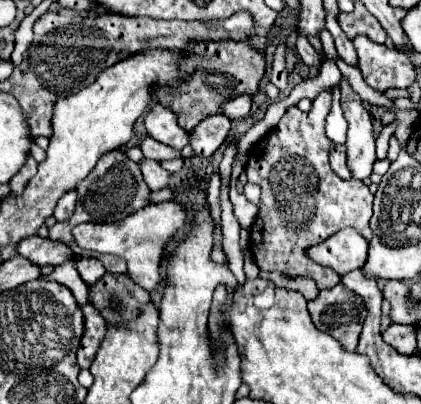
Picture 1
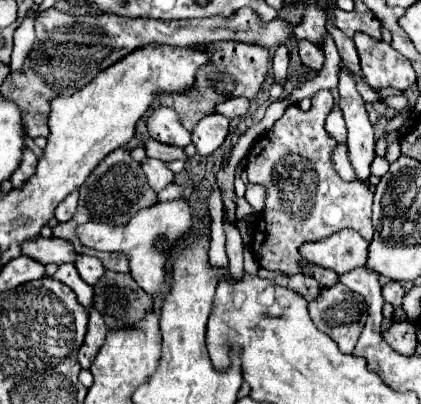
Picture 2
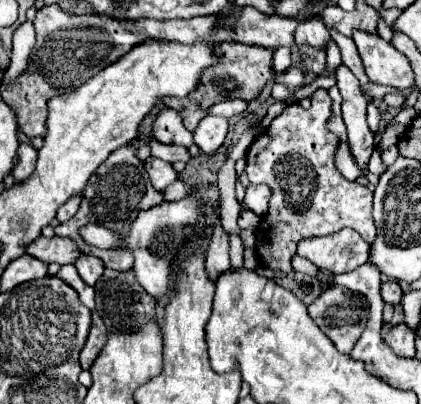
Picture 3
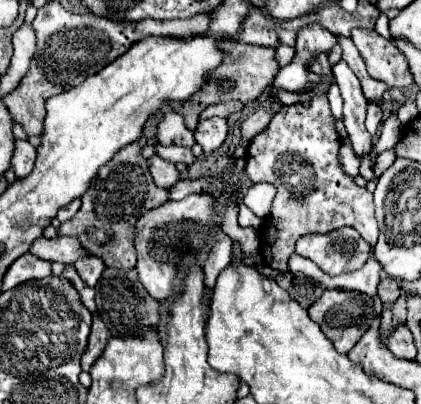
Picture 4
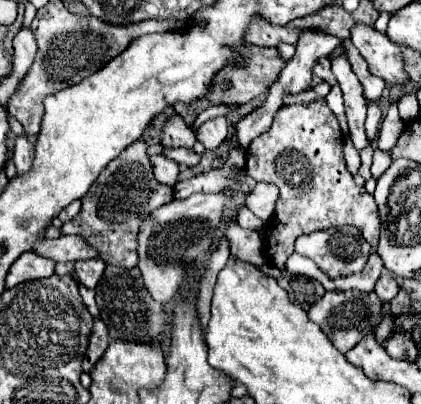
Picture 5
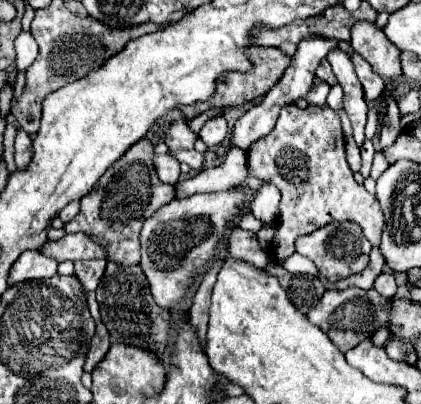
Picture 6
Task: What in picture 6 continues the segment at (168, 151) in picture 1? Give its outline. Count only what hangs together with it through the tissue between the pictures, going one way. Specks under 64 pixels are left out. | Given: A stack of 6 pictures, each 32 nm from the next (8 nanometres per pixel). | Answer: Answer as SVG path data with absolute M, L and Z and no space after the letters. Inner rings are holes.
M178 150L178 152L168 152L168 154L174 156L178 162L188 164L190 168L200 168L204 162L204 154L196 150Z

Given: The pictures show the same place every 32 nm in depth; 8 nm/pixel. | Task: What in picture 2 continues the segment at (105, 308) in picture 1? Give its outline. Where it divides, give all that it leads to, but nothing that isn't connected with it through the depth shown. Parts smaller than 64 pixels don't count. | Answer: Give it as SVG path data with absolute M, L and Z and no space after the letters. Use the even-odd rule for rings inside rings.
M106 272L94 284L94 308L104 316L108 328L128 328L152 308L152 296L132 276Z

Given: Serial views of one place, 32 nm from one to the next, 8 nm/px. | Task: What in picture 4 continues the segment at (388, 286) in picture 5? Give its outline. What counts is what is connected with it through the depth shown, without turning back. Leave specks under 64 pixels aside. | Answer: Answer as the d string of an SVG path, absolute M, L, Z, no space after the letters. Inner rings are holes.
M384 278L382 282L380 282L380 288L378 288L378 292L380 292L380 300L384 302L384 304L392 304L392 302L396 302L398 298L400 298L400 286L398 286L398 282L394 282L392 278Z

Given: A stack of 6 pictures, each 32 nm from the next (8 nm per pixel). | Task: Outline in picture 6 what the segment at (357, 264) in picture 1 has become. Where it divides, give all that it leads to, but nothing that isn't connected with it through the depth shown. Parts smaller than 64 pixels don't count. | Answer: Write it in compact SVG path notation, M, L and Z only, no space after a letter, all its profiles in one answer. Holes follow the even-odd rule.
M352 222L328 224L328 226L320 228L320 230L312 232L312 234L300 236L296 240L296 252L310 258L330 282L336 282L340 278L348 278L348 276L352 276L356 272L362 272L368 266L370 250L372 250L372 246L368 244L368 240L364 240L364 234Z

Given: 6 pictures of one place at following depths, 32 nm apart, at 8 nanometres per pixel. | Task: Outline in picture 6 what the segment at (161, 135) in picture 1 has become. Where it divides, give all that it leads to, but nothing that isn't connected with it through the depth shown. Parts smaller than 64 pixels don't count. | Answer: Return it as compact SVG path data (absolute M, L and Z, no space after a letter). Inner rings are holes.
M176 120L170 124L170 128L166 130L166 136L164 136L164 142L170 150L180 150L180 148L194 148L194 142L196 142L196 134L188 128L188 124L184 120Z

